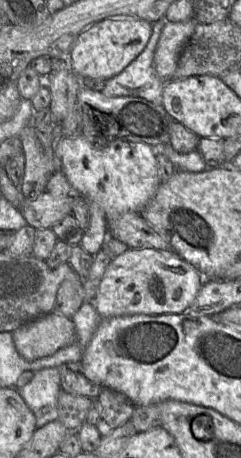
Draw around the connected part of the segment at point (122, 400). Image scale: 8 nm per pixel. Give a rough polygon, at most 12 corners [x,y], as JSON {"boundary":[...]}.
{"boundary":[[101,388],[101,436],[128,421],[137,407],[125,394]]}

